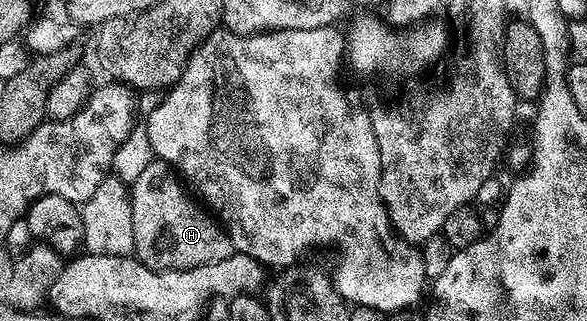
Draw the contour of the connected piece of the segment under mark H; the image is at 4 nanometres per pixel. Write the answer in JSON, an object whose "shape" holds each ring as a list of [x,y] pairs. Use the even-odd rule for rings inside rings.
{"shape":[[[154,158],[130,184],[133,249],[136,258],[157,271],[181,271],[184,267],[194,267],[200,263],[210,263],[231,257],[235,253],[233,242],[224,227],[185,193],[186,188],[176,176],[167,177],[170,171],[169,164]]]}

